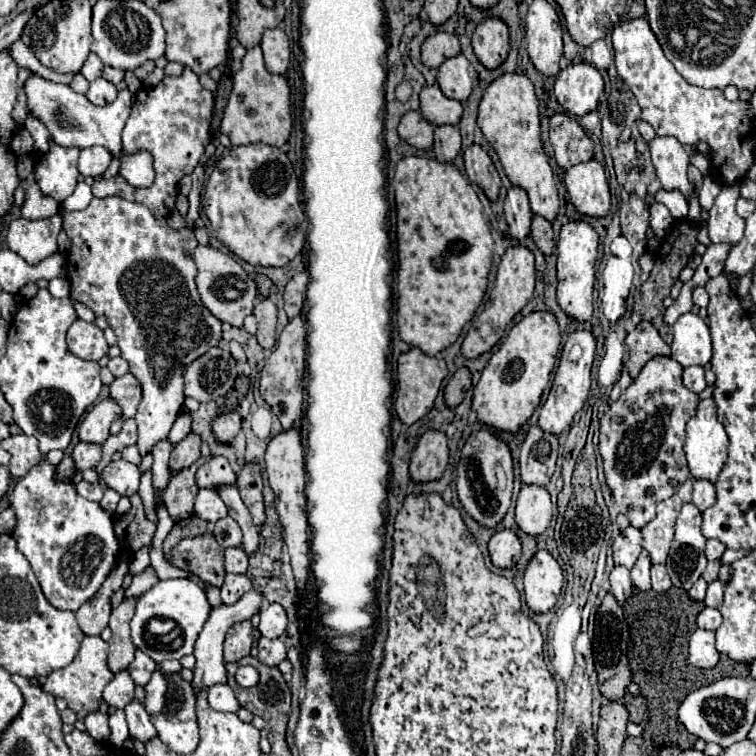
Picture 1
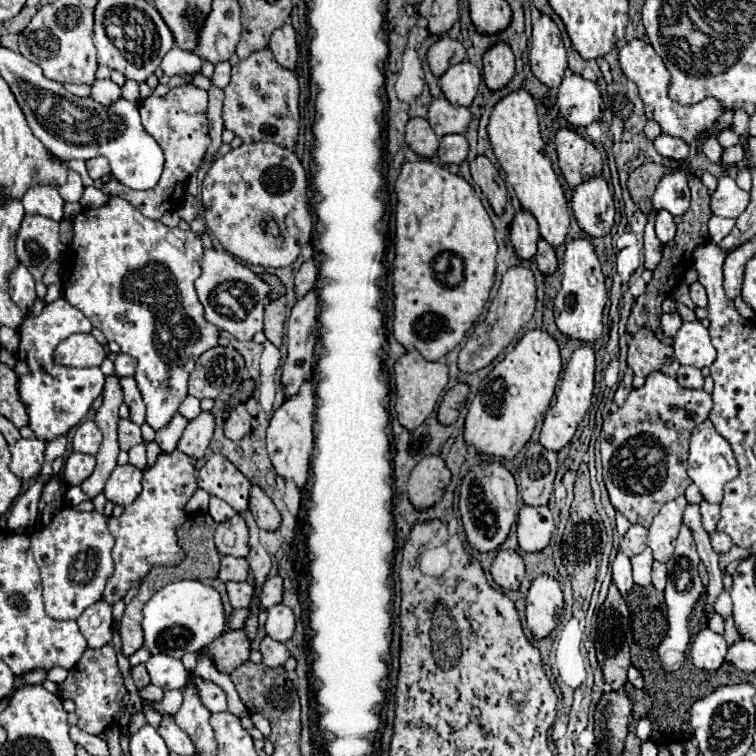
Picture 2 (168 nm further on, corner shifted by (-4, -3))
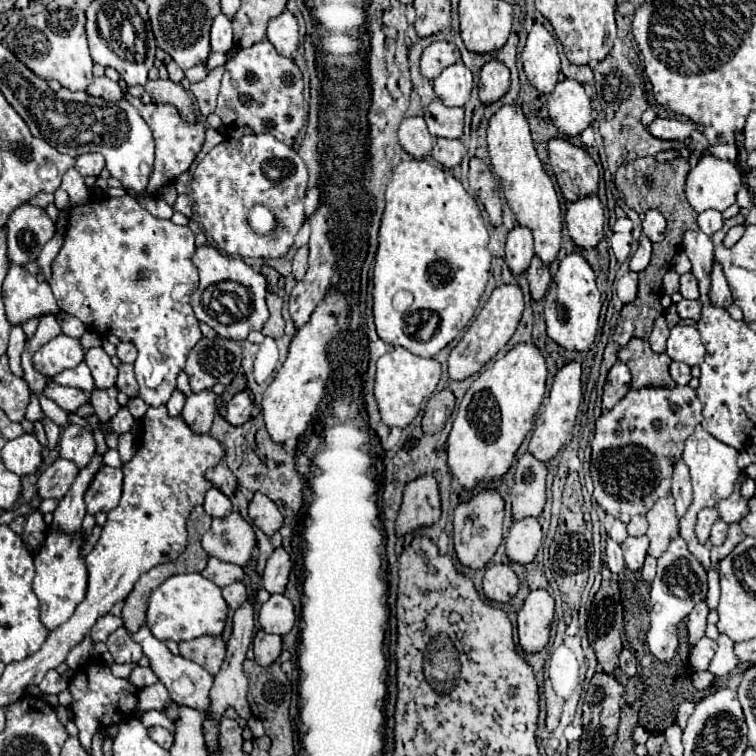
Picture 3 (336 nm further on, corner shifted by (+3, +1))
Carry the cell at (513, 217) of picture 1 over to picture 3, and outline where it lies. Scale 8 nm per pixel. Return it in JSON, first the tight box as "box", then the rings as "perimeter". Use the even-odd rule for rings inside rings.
{"box":[507,227,535,275],"perimeter":[[[515,227],[507,237],[507,265],[513,275],[521,275],[527,271],[535,251],[533,251],[533,235],[525,227]]]}

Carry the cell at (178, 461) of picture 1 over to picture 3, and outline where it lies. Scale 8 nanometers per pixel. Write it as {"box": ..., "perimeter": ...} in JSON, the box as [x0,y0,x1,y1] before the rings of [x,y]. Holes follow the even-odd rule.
{"box":[181,389,217,433],"perimeter":[[[205,389],[201,393],[193,393],[187,397],[187,403],[181,415],[195,433],[205,433],[207,427],[211,427],[213,423],[215,411],[217,411],[215,393],[213,389]]]}

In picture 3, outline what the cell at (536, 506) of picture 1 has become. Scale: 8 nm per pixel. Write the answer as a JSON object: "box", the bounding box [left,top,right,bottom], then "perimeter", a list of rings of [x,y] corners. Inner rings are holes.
{"box":[505,517,543,565],"perimeter":[[[527,517],[511,525],[505,543],[505,553],[513,563],[527,565],[535,559],[541,543],[543,543],[543,531],[539,521]]]}

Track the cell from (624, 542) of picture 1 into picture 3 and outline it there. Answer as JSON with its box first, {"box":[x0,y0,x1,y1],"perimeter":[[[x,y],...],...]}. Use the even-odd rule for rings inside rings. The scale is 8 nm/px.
{"box":[627,515,647,537],"perimeter":[[[635,515],[627,523],[627,531],[629,531],[629,535],[635,535],[635,537],[645,535],[645,531],[647,531],[647,519],[645,519],[645,515]]]}

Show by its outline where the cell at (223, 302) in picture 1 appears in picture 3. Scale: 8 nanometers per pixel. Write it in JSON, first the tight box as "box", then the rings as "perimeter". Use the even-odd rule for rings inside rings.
{"box":[189,245,269,341],"perimeter":[[[211,245],[197,247],[193,265],[199,269],[199,287],[191,293],[189,303],[195,317],[217,331],[219,337],[243,341],[251,331],[261,331],[269,319],[265,305],[267,281],[261,273],[253,271],[241,257],[229,257]]]}

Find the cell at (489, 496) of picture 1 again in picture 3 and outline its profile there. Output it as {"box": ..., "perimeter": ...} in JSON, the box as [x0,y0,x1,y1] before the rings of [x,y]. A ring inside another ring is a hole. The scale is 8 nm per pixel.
{"box":[453,491,503,569],"perimeter":[[[481,491],[455,509],[453,541],[461,565],[469,569],[485,569],[489,565],[497,547],[503,541],[503,515],[503,499],[495,491]]]}

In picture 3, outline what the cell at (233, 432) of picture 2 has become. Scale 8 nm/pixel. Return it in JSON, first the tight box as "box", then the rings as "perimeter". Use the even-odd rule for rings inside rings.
{"box":[225,391,253,425],"perimeter":[[[241,391],[227,403],[227,417],[225,419],[231,425],[243,425],[251,419],[251,409],[253,409],[253,401],[251,401],[249,393]]]}

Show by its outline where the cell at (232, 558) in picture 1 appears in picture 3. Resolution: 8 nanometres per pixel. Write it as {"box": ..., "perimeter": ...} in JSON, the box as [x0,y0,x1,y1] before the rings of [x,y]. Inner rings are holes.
{"box":[201,557,245,587],"perimeter":[[[211,557],[207,561],[207,567],[201,571],[203,577],[207,577],[209,581],[217,583],[219,587],[225,587],[225,585],[231,585],[235,581],[243,581],[245,573],[239,565],[233,565],[233,563],[223,563],[215,557]]]}

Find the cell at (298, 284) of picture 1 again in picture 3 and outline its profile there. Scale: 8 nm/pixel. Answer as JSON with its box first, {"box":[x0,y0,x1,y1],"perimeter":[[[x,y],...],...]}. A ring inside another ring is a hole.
{"box":[293,247,309,281],"perimeter":[[[299,247],[297,253],[295,253],[295,257],[293,257],[293,275],[295,275],[297,281],[299,281],[299,279],[305,275],[305,271],[307,271],[307,255],[309,255],[309,249],[307,249],[307,247]]]}

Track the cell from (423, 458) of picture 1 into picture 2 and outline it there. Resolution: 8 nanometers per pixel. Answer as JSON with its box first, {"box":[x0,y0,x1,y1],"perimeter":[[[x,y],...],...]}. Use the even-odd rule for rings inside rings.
{"box":[408,455,450,509],"perimeter":[[[424,455],[408,479],[408,497],[416,509],[440,501],[450,483],[450,469],[440,455]]]}

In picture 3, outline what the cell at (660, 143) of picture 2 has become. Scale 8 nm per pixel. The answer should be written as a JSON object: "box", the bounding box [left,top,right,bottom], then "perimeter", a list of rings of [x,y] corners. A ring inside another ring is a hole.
{"box":[647,115,695,141],"perimeter":[[[657,115],[657,119],[647,127],[655,137],[667,139],[667,141],[685,141],[695,125],[691,121],[683,121],[669,115]]]}

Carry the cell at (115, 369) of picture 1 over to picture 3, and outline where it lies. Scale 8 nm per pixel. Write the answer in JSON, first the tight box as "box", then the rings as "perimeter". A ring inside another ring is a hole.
{"box":[117,341,137,363],"perimeter":[[[121,341],[117,345],[117,357],[123,361],[123,363],[135,363],[137,359],[137,347],[129,341]]]}

